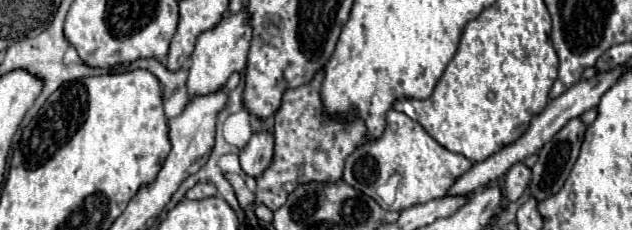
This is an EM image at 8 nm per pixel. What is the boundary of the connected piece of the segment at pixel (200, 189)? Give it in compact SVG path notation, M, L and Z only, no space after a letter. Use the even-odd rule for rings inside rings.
M197 183L195 187L191 187L187 191L187 199L205 199L205 197L211 197L211 195L217 195L217 189L213 183Z

